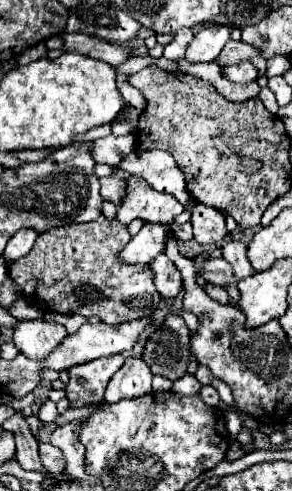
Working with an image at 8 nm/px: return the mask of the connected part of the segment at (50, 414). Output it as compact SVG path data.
M47 400L45 403L43 403L38 417L41 421L50 423L53 422L58 415L59 413L57 413L56 403L52 400Z

